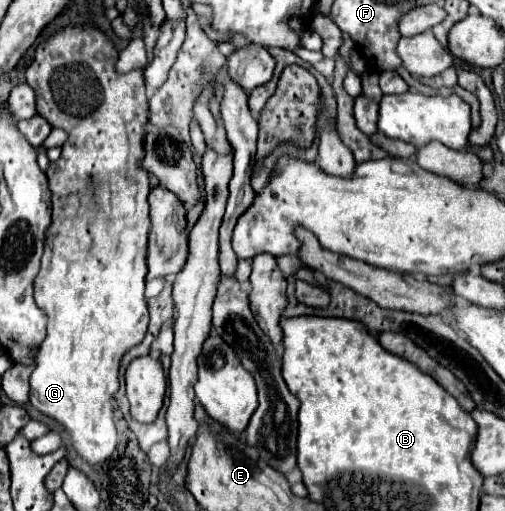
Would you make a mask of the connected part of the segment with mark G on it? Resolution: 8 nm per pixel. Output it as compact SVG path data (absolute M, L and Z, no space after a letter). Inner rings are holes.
M63 28L49 40L41 42L35 52L33 64L27 68L27 84L35 90L37 96L37 112L53 126L53 128L63 128L69 132L69 140L63 144L61 158L57 162L51 162L47 168L47 178L49 178L49 188L53 194L53 224L47 230L45 238L45 254L41 258L41 270L35 278L35 302L37 306L45 312L47 316L47 338L43 340L39 354L35 358L35 370L31 374L31 406L39 410L41 414L53 418L59 422L69 438L71 438L71 448L89 464L101 464L115 452L117 448L117 430L113 422L113 396L119 390L119 362L121 356L135 344L139 344L147 332L149 324L149 310L147 310L147 300L143 296L145 290L145 274L147 274L147 232L149 232L149 176L145 170L139 168L139 160L143 158L143 136L145 136L145 122L147 122L147 90L143 82L143 72L135 70L125 76L119 76L115 72L115 62L117 62L117 50L113 44L95 28Z

